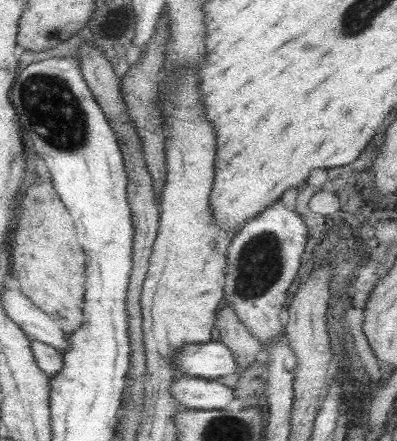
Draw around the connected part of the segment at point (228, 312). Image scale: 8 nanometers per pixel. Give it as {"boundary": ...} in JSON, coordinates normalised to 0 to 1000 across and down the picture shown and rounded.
{"boundary":[[[567,692],[562,701],[544,705],[539,744],[552,753],[557,780],[567,782],[587,805],[597,823],[597,848],[612,846],[650,812],[657,812],[657,780],[612,741],[577,694]]]}

